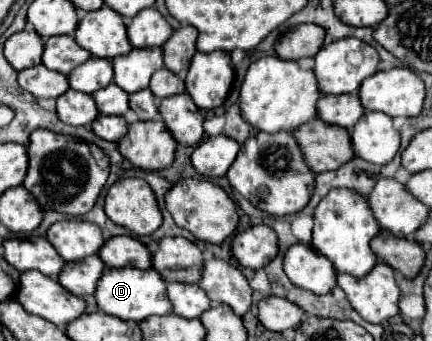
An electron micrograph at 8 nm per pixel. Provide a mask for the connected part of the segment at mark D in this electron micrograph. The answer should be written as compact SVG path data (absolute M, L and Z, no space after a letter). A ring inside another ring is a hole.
M124 267L124 269L106 269L102 279L98 281L96 293L94 293L100 311L108 315L116 315L124 321L144 321L150 315L168 315L172 311L170 299L166 297L166 283L162 275L156 269L136 269L136 267Z

